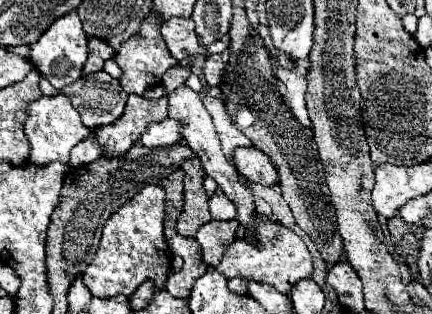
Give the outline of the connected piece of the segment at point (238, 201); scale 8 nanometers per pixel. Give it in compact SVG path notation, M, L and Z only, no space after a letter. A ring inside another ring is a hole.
M178 86L170 98L168 98L168 114L170 118L176 118L184 124L184 140L186 144L192 148L192 152L202 160L202 166L206 170L206 174L210 174L216 184L226 192L228 198L234 198L234 204L238 208L238 222L244 226L244 228L250 228L250 218L254 216L254 200L252 200L252 194L246 190L246 186L240 182L240 174L236 170L236 166L232 166L222 150L220 150L220 142L218 142L218 136L216 136L216 130L214 130L214 124L212 124L212 118L210 114L206 112L202 100L200 100L200 94L198 92L192 92L188 86Z

